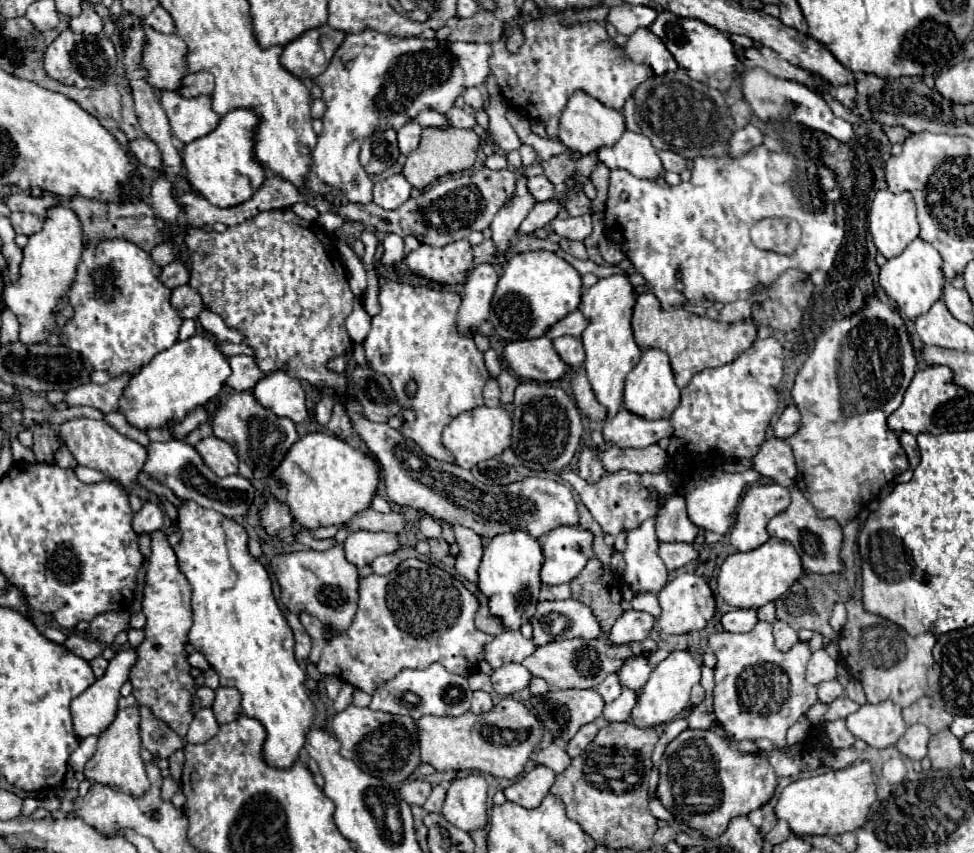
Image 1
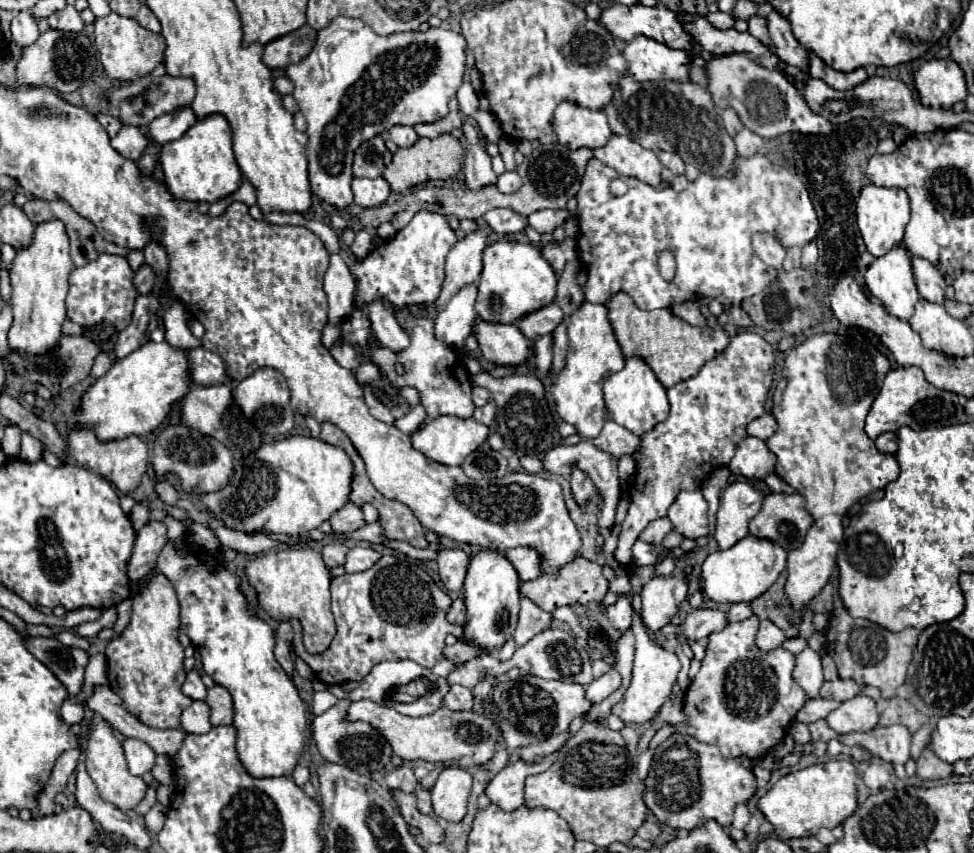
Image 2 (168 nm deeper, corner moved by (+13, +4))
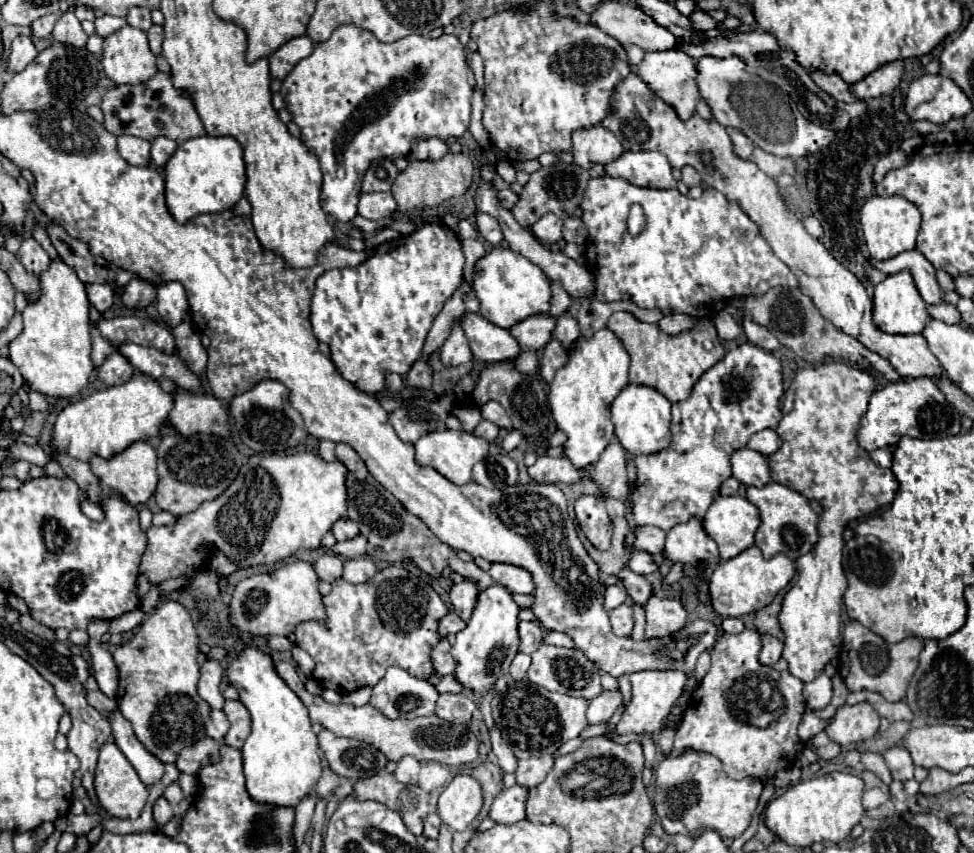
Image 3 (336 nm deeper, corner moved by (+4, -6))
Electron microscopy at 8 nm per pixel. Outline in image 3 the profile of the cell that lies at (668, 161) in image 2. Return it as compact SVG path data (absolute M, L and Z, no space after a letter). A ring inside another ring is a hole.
M682 167L682 183L686 185L686 187L694 187L694 185L700 185L700 175L698 175L698 171L696 169L692 169L692 167Z

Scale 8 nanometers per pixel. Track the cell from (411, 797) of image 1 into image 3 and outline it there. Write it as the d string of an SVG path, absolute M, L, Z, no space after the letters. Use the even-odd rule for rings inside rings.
M404 757L402 761L398 761L396 767L396 779L404 785L416 785L418 783L418 773L420 773L420 763L412 757Z

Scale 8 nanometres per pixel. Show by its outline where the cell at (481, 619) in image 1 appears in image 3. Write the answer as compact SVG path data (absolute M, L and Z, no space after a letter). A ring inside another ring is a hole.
M450 611L446 617L440 619L440 627L438 627L438 631L440 631L442 637L446 637L446 635L450 635L450 633L458 633L458 631L462 631L464 627L466 627L466 623L464 623L454 611Z

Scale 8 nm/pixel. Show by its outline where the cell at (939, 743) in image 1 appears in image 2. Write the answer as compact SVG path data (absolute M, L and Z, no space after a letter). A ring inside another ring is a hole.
M923 749L921 757L917 759L917 777L919 779L947 779L953 775L953 767L943 763L931 749Z

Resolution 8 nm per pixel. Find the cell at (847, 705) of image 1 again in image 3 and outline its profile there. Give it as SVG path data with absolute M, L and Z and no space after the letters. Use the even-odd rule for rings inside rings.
M806 711L804 717L802 717L802 723L800 723L800 729L798 729L798 737L800 737L802 741L808 741L808 739L814 737L816 733L824 731L828 723L830 723L830 719L822 719L822 717L818 717L814 711Z

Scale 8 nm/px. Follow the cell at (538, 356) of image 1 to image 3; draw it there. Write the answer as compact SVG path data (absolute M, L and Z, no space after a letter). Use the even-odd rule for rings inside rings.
M466 313L462 319L462 329L470 341L472 353L476 359L486 363L500 363L500 361L514 361L522 349L518 341L510 335L508 329L492 325L484 321L482 315Z

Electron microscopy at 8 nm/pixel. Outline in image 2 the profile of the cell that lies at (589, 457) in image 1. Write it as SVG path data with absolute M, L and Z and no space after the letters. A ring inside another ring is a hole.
M575 469L571 475L571 493L573 493L573 499L577 501L577 505L583 507L587 501L591 501L597 495L597 489L583 471Z

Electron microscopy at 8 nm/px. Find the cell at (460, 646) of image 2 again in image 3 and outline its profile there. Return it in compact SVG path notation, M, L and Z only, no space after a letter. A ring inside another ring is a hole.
M442 639L436 649L432 651L434 661L434 673L436 675L452 675L456 671L456 659L450 653L450 645L446 639Z

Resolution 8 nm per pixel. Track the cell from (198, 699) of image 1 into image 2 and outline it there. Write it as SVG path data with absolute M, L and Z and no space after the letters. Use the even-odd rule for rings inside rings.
M191 669L187 673L187 679L183 683L183 693L191 699L205 699L207 697L207 687L201 681L201 673L197 669Z

